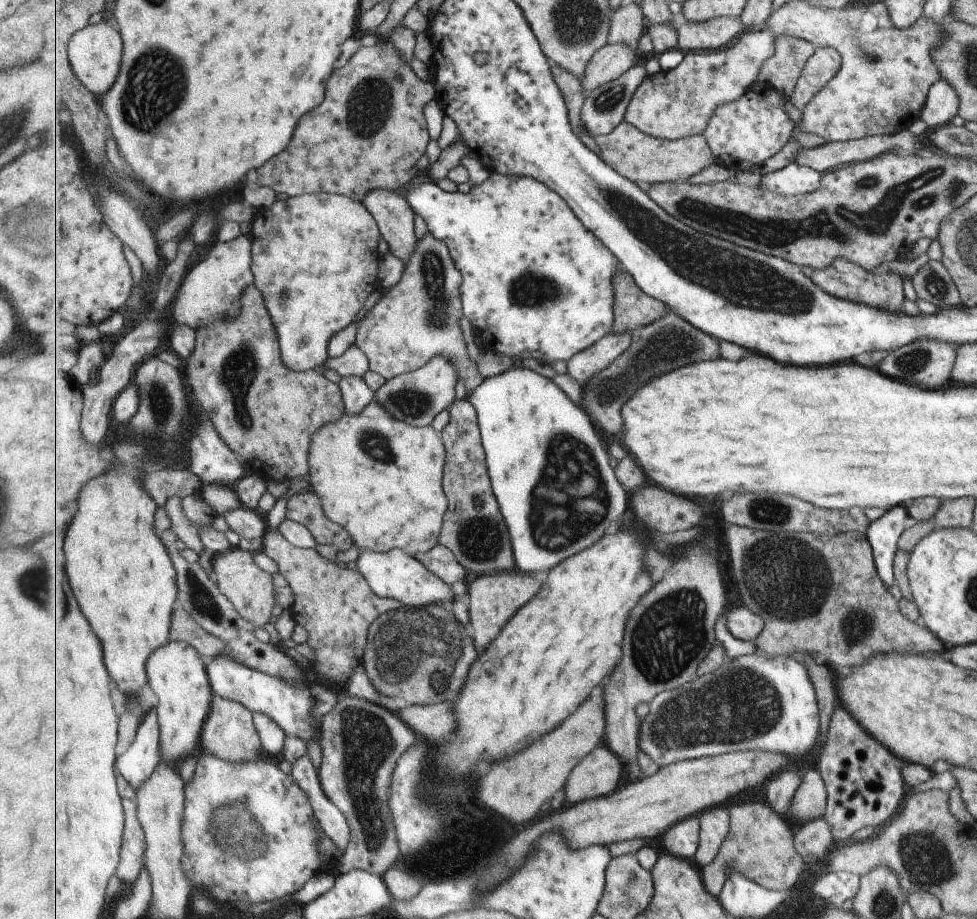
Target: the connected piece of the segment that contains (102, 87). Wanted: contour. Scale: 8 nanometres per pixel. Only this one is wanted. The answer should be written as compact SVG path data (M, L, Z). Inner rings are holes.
M106 21L77 31L68 46L68 55L81 82L101 101L110 88L116 83L121 72L121 65L124 58L124 37L120 30L115 30Z

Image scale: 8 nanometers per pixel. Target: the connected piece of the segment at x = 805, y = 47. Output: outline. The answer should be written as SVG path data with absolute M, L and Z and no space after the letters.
M791 35L777 37L776 52L761 67L759 81L767 81L791 100L814 47L812 42Z

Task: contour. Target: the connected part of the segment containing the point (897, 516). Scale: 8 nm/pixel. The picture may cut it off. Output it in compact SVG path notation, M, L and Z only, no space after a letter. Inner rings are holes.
M895 505L872 520L864 532L871 546L872 556L875 558L877 574L886 587L894 584L891 565L899 535L903 532L905 516L907 516L906 510L900 505Z

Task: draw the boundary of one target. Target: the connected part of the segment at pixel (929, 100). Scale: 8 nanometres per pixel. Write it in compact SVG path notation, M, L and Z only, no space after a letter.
M940 78L928 88L926 97L920 108L920 114L917 118L921 119L923 124L926 124L927 128L930 129L933 128L933 126L939 126L939 124L944 125L945 123L950 123L951 118L957 114L958 98L956 92L947 81Z

